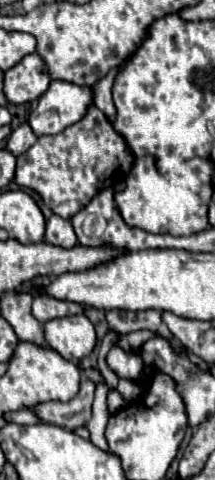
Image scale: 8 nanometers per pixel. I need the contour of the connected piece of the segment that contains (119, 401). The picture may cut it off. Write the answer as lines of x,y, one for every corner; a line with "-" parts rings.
108,388
108,410
110,410
110,414
116,414
124,406
126,406
126,400
122,398
122,394
116,388

